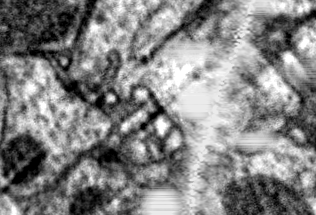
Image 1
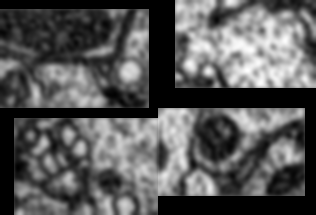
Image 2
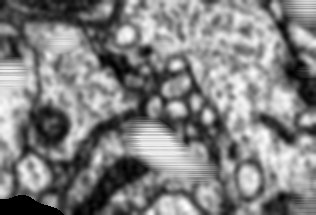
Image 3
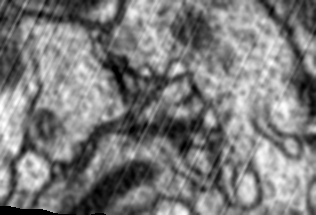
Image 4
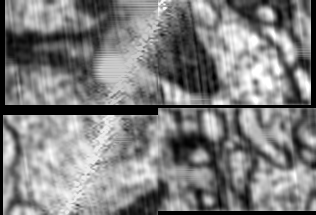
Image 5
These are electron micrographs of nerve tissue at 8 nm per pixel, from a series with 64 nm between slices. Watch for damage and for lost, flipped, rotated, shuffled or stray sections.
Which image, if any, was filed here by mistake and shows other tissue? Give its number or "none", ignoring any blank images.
none

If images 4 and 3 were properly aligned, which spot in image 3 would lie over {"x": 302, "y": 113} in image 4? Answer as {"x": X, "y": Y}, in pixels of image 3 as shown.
{"x": 302, "y": 103}

